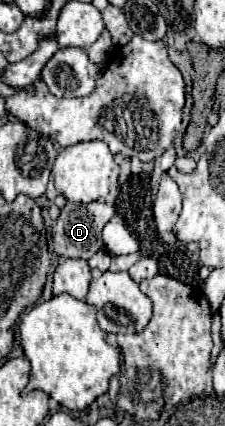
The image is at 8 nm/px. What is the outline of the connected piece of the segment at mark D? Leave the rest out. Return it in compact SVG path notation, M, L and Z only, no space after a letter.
M92 201L88 205L66 203L52 229L54 251L60 257L90 259L98 249L102 249L102 227L114 215L116 209L104 201Z

